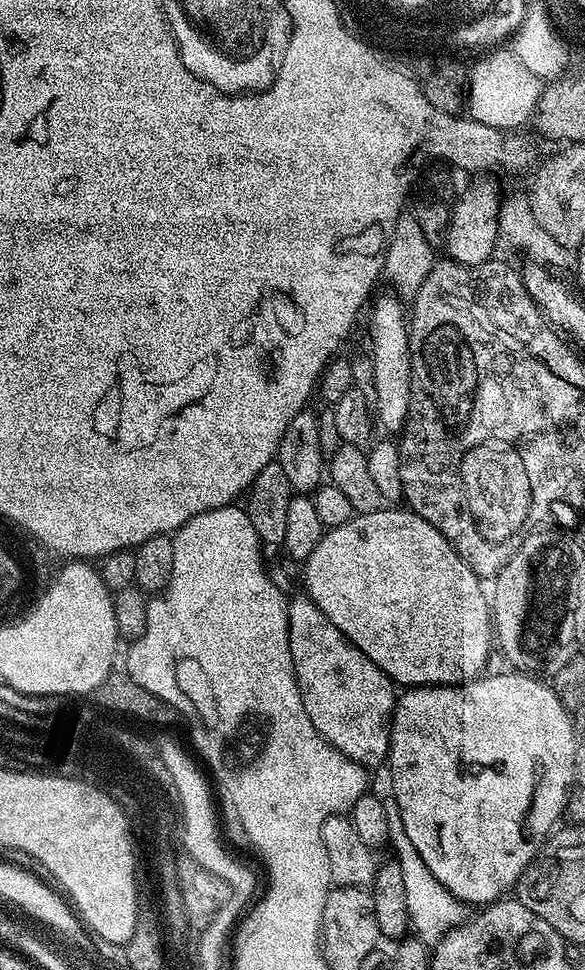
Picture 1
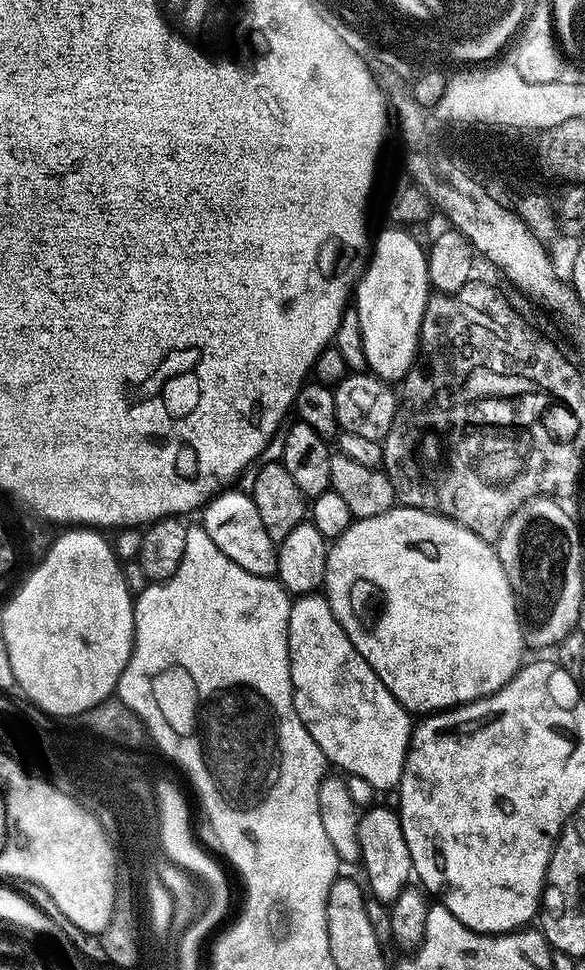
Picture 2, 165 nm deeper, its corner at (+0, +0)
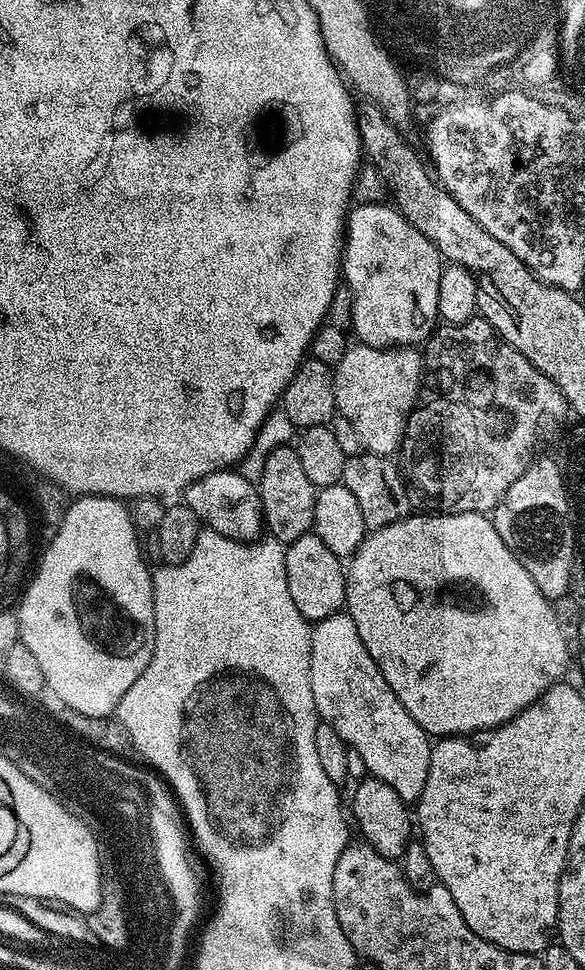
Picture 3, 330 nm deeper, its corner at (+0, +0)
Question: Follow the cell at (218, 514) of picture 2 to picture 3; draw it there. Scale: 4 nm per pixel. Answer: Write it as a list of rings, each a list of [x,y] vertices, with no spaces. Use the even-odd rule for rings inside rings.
[[[235,469],[212,471],[202,476],[184,490],[182,498],[187,507],[193,510],[195,516],[211,532],[245,542],[257,539],[261,535],[263,512],[259,489],[255,483],[246,480]]]

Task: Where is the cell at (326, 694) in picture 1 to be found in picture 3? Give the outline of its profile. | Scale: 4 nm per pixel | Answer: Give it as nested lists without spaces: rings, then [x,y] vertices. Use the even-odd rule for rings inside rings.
[[[341,610],[311,625],[310,638],[310,690],[314,694],[317,717],[323,723],[338,730],[349,748],[358,750],[368,775],[386,782],[404,803],[412,806],[426,786],[426,774],[430,770],[430,754],[433,741],[428,733],[410,718],[406,706],[398,702],[394,690],[382,678],[382,670],[370,658],[362,638],[358,638],[358,626],[347,611]]]

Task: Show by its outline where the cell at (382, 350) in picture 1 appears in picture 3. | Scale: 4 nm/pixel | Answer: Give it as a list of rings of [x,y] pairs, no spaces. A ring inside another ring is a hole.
[[[391,203],[359,204],[346,217],[346,239],[342,257],[342,280],[353,294],[351,331],[361,344],[375,348],[420,346],[438,324],[438,282],[442,257],[426,234],[418,234]]]

